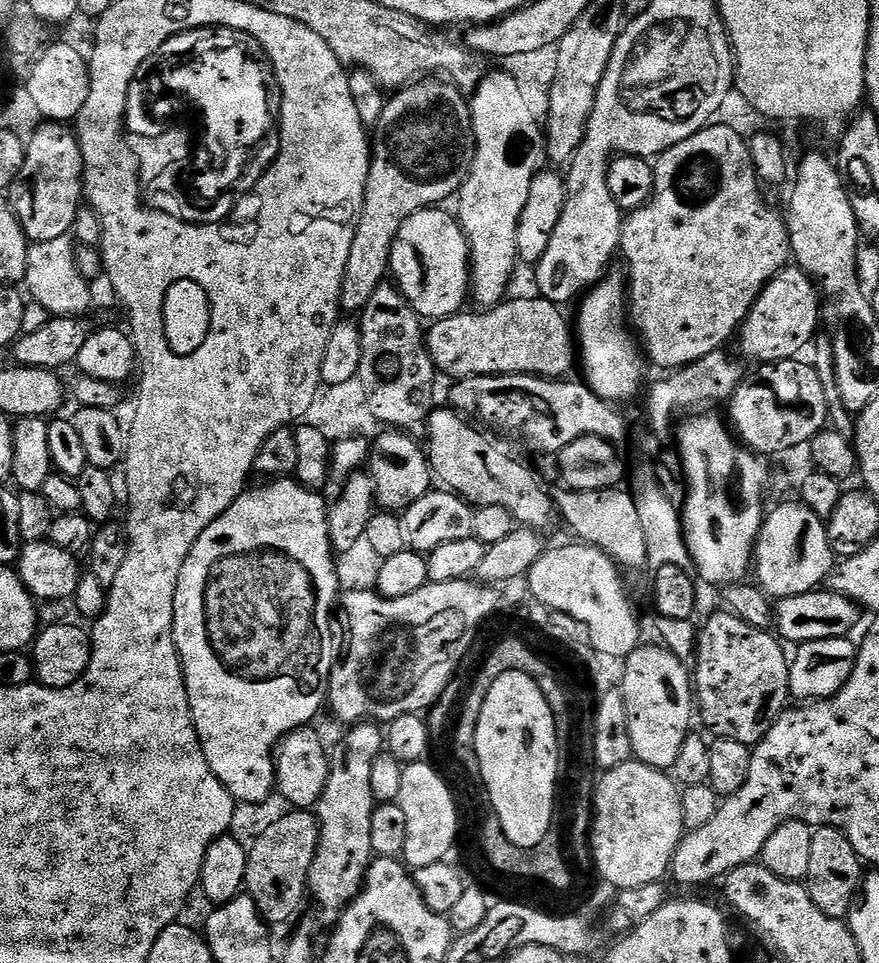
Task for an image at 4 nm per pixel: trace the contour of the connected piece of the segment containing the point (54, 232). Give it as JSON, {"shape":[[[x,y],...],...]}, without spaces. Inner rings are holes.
{"shape":[[[44,122],[36,133],[26,140],[26,162],[22,174],[10,189],[12,212],[19,218],[22,230],[32,244],[51,242],[53,238],[62,238],[72,232],[74,218],[84,200],[84,159],[75,131],[64,122]]]}

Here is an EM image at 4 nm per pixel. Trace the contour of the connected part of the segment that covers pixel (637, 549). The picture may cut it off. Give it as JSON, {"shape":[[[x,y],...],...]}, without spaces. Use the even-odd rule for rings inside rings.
{"shape":[[[622,488],[604,489],[602,491],[582,491],[571,492],[568,489],[559,489],[559,493],[553,495],[556,503],[557,513],[561,519],[572,528],[583,543],[591,547],[603,549],[613,561],[625,571],[640,570],[646,568],[648,564],[648,555],[646,554],[646,538],[643,537],[642,526],[638,523],[638,512],[636,508],[635,497],[629,491],[622,491]]]}

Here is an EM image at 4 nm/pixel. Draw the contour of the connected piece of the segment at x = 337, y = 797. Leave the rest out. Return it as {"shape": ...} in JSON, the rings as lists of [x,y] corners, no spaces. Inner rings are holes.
{"shape":[[[379,723],[353,724],[345,732],[348,733],[337,742],[336,749],[334,747],[331,749],[330,774],[326,790],[322,790],[322,798],[314,809],[316,820],[320,824],[320,845],[314,854],[314,862],[308,875],[308,891],[311,899],[316,899],[317,906],[324,911],[324,916],[329,922],[335,921],[338,914],[343,912],[360,893],[360,889],[364,886],[364,876],[374,859],[370,846],[370,818],[374,814],[377,802],[374,790],[370,790],[370,778],[374,774],[374,758],[378,758],[386,748],[386,736]]]}

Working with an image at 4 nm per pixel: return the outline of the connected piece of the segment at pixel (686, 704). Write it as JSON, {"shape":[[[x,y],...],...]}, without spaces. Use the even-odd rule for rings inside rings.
{"shape":[[[637,646],[623,661],[624,677],[618,690],[624,696],[630,746],[635,759],[646,766],[670,770],[682,750],[682,742],[690,735],[694,720],[694,684],[690,672],[664,646]]]}

